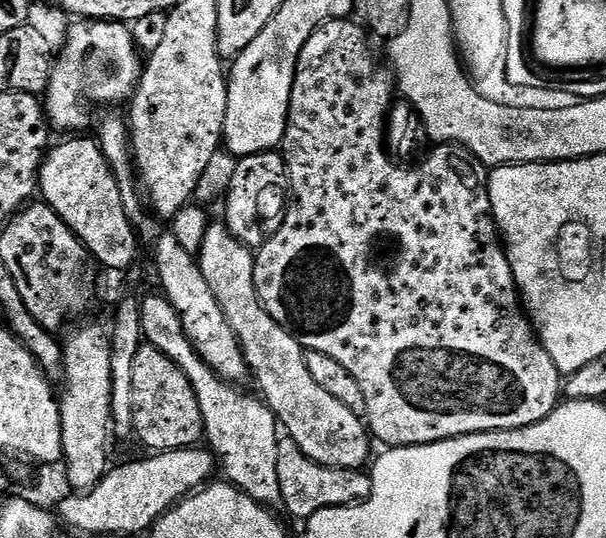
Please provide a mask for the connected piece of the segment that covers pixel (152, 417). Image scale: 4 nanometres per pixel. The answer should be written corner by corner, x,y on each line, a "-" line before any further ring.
145,343
136,351
136,363
132,363
132,423
134,437
155,454
197,446
204,437
200,403
196,403
188,375
168,355

